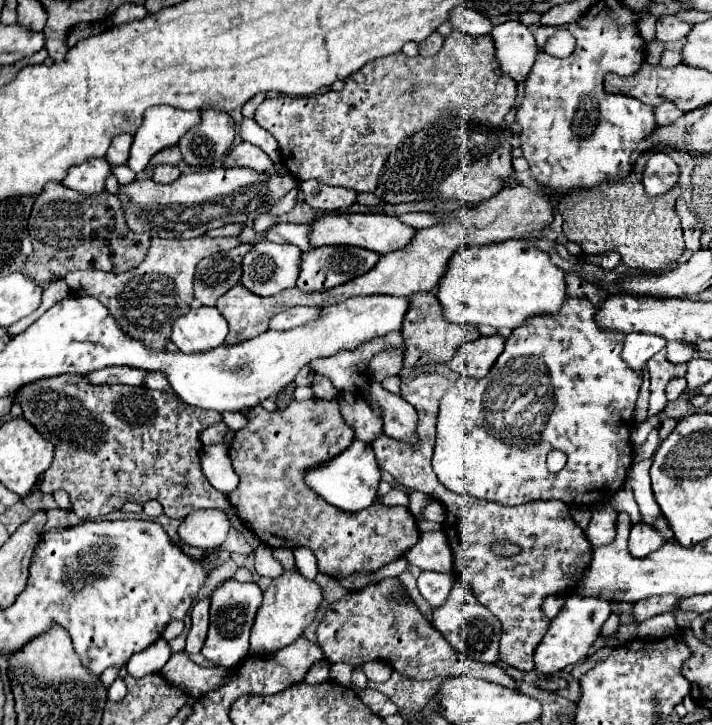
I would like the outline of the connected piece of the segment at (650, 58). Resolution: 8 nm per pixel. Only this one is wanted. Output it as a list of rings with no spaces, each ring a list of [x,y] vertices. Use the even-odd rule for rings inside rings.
[[[659,40],[652,41],[646,47],[645,61],[651,65],[657,65],[660,62],[664,50],[663,42]]]

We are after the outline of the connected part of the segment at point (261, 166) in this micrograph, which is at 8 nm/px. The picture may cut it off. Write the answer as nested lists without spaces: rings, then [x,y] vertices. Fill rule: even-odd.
[[[242,141],[240,145],[236,145],[224,159],[224,167],[250,167],[256,171],[266,171],[275,165],[272,159],[256,145]]]

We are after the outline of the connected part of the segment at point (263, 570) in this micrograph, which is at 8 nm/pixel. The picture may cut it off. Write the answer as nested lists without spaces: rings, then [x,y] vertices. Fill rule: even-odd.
[[[258,545],[256,547],[256,573],[258,575],[266,575],[266,577],[278,577],[282,573],[280,563],[272,557],[272,549]]]

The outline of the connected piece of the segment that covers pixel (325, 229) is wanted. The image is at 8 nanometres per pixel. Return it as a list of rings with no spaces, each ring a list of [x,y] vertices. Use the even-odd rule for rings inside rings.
[[[354,213],[354,215],[322,215],[316,217],[312,223],[312,245],[354,245],[376,251],[380,255],[404,249],[412,243],[416,229],[402,223],[398,217],[380,215],[380,213]]]

